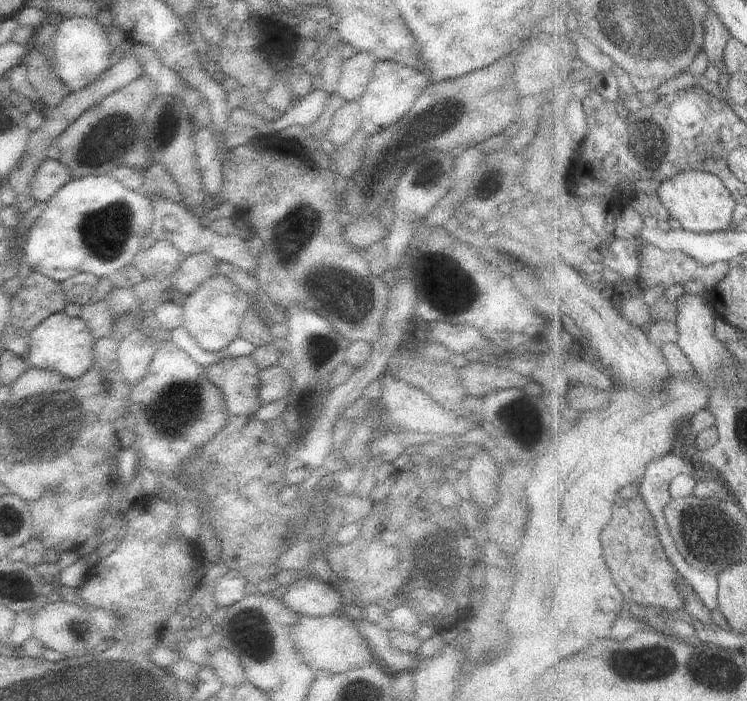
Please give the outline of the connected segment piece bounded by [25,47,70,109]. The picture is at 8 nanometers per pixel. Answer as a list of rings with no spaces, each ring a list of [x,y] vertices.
[[[32,47],[25,62],[26,78],[34,94],[47,104],[47,108],[55,108],[70,93],[67,86],[59,82],[52,65],[38,47]]]

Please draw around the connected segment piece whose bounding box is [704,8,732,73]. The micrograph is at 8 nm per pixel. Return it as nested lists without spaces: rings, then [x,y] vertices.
[[[709,8],[709,16],[705,18],[704,50],[709,56],[711,66],[719,68],[721,73],[728,72],[723,64],[724,50],[729,40],[731,40],[729,28],[719,20],[717,12]]]

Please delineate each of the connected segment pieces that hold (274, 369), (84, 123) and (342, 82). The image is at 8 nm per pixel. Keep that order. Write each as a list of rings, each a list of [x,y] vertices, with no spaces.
[[[273,365],[263,368],[259,374],[259,402],[267,404],[287,396],[293,384],[292,376],[281,366]]]
[[[141,73],[135,80],[118,88],[88,108],[59,135],[56,143],[61,152],[59,162],[69,170],[71,180],[83,176],[109,174],[117,166],[129,166],[145,170],[151,163],[147,150],[147,128],[143,124],[143,112],[157,96],[155,82]]]
[[[363,51],[344,60],[334,92],[345,102],[358,101],[371,80],[377,61],[374,54]]]

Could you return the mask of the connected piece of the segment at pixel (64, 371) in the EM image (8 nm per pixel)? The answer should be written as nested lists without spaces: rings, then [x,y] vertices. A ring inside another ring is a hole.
[[[56,311],[42,320],[33,330],[27,342],[28,366],[58,372],[65,378],[83,376],[93,364],[94,348],[91,332],[79,317],[69,317],[64,311]]]

